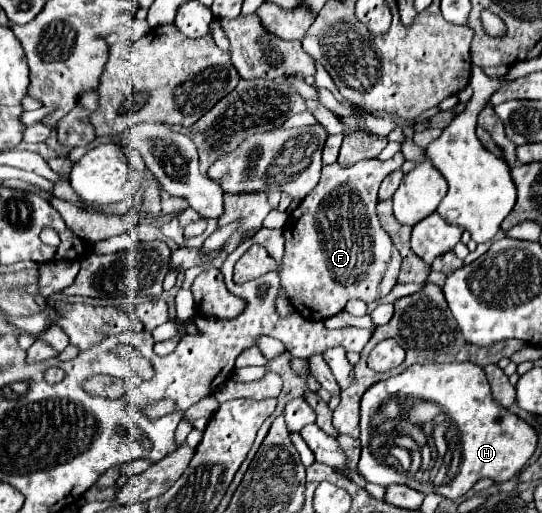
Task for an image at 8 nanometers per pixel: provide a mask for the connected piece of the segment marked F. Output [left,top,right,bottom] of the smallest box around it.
[279,153,403,321]

